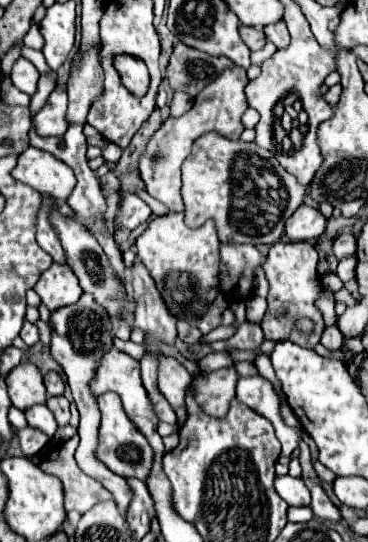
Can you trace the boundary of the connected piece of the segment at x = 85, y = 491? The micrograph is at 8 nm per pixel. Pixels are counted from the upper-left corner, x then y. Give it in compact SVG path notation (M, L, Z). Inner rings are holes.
M72 436L64 444L54 446L46 454L46 458L40 462L40 468L62 480L64 508L68 512L78 510L80 514L84 514L94 504L98 504L102 500L110 500L112 494L98 480L90 478L88 474L84 474L78 468L76 460L74 460L74 450L76 450L78 442L80 442L80 438Z

